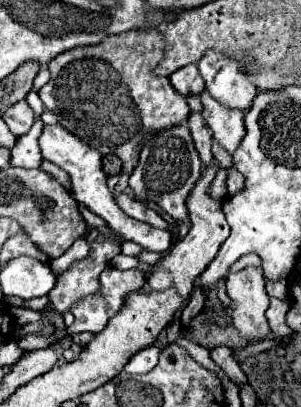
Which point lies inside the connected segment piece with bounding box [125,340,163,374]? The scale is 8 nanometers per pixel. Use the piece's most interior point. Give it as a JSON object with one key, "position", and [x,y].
{"position":[145,360]}

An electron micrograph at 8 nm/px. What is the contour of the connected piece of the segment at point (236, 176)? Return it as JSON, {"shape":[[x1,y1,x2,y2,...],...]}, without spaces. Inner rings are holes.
{"shape":[[229,168,229,178,227,178,227,194,233,196,235,192,241,192,245,188,245,178,235,170]]}

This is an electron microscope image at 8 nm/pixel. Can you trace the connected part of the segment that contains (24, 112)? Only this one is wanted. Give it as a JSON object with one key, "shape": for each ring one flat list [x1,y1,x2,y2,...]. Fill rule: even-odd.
{"shape":[[25,100,13,104,1,118,7,122,7,126,11,128,11,132,15,136,27,134,31,130,31,126,33,126,33,120,35,120,33,110,29,108,29,104]]}

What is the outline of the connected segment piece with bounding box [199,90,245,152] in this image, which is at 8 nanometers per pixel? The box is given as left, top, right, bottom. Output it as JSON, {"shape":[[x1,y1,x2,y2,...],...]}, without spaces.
{"shape":[[209,90,201,92,201,104,203,104,203,118,207,126,213,130,213,138,225,146,229,152,235,152,239,142,245,136,243,126,243,112,241,110,225,110,221,102,217,102]]}

